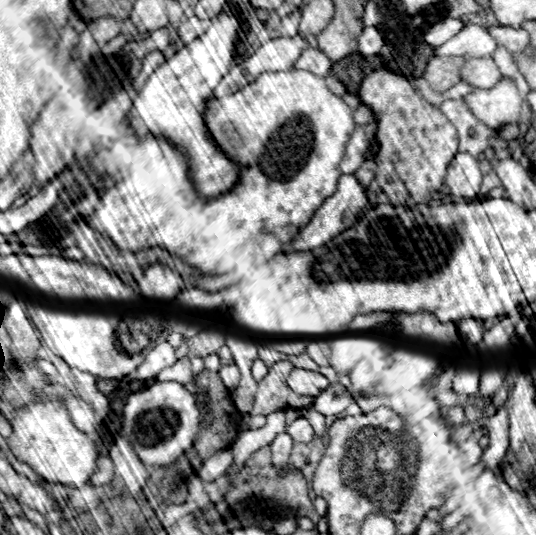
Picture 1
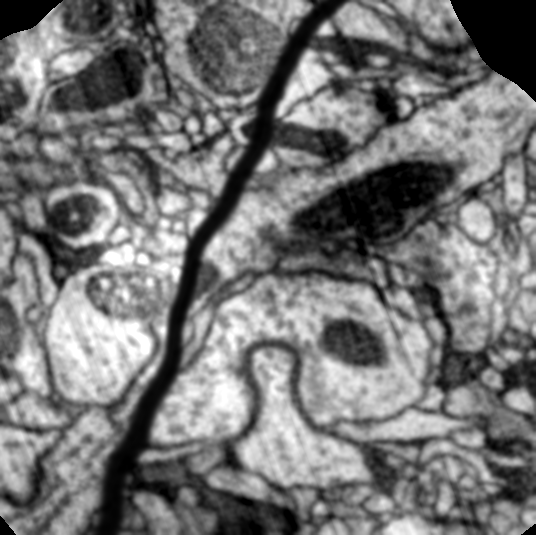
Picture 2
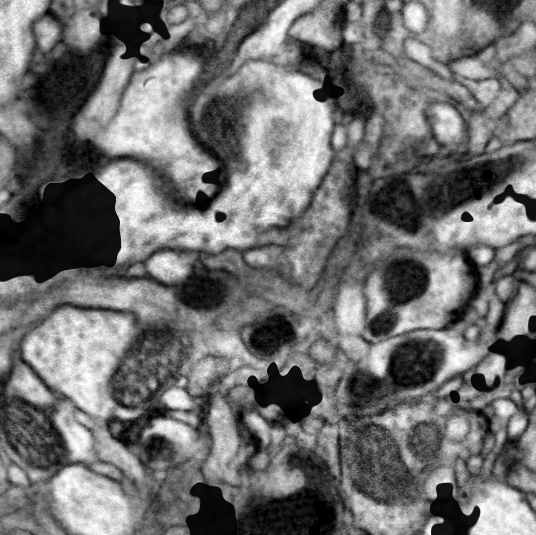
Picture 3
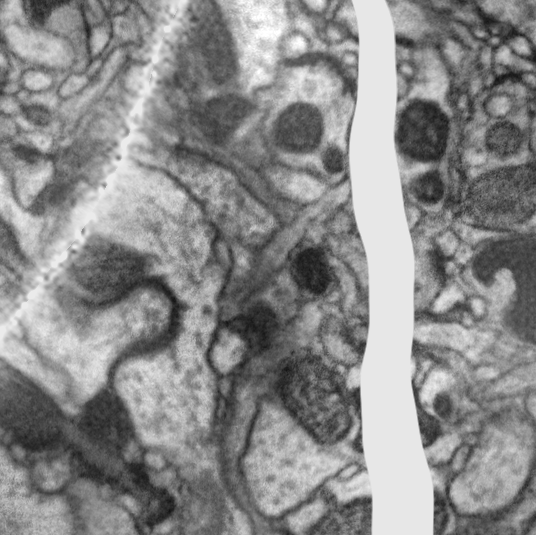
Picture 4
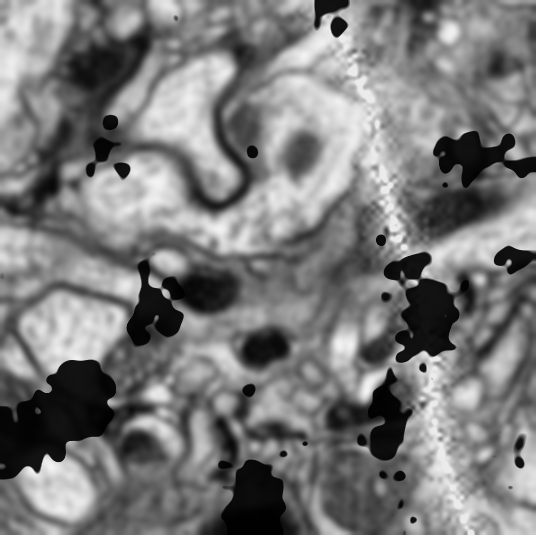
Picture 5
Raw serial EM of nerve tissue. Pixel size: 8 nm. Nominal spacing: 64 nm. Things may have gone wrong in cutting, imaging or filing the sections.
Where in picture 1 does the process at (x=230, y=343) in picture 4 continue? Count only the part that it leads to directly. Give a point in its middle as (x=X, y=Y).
(x=162, y=286)

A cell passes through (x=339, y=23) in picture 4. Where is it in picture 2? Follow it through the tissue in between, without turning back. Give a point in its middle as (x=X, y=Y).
(x=356, y=21)

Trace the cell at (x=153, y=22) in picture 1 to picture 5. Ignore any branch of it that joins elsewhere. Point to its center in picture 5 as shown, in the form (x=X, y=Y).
(x=163, y=7)

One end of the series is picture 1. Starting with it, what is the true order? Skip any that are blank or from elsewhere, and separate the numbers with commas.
1, 2, 5, 3, 4

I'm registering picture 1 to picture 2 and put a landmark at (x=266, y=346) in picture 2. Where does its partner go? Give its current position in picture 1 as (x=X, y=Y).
(x=220, y=196)

